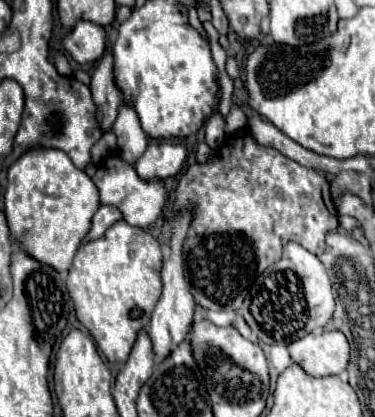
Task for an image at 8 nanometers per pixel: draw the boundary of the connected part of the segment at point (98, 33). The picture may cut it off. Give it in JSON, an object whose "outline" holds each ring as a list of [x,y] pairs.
{"outline":[[[86,20],[76,23],[72,31],[62,39],[62,49],[70,53],[70,57],[84,65],[102,57],[106,49],[106,34],[103,27]]]}

